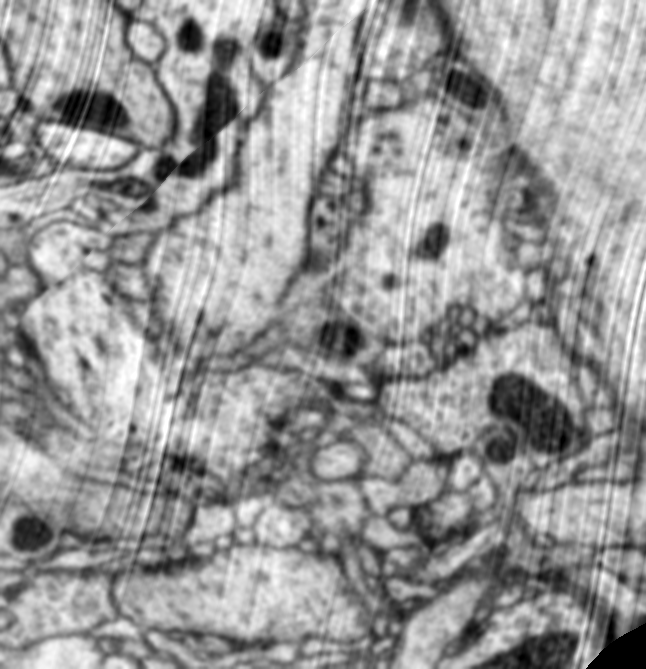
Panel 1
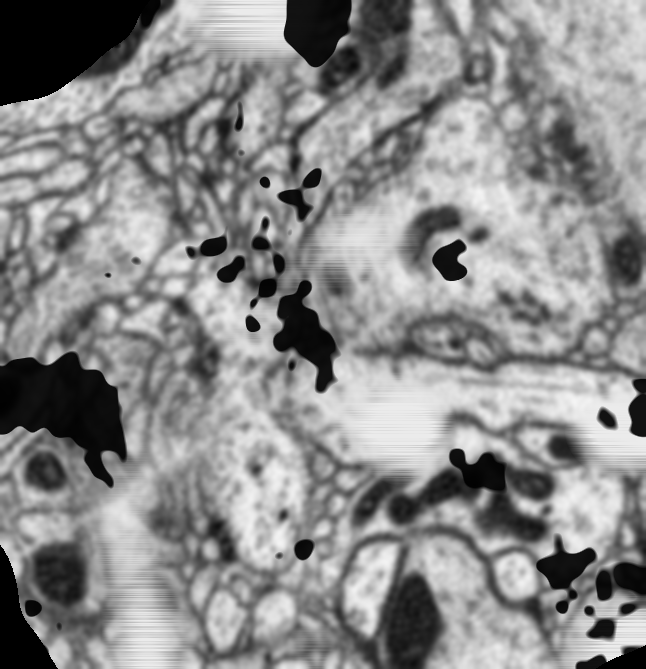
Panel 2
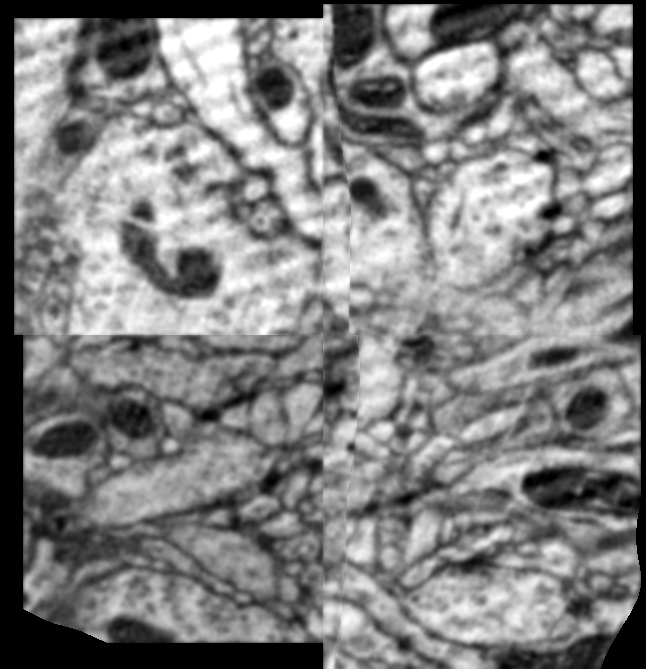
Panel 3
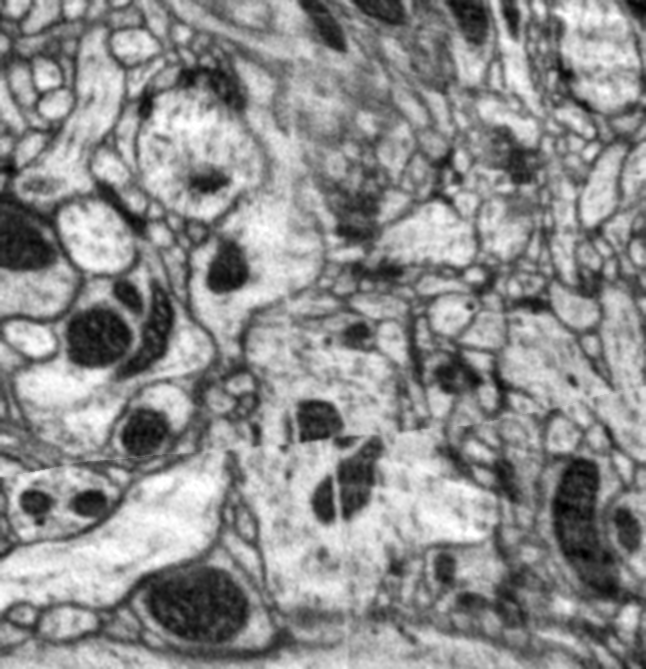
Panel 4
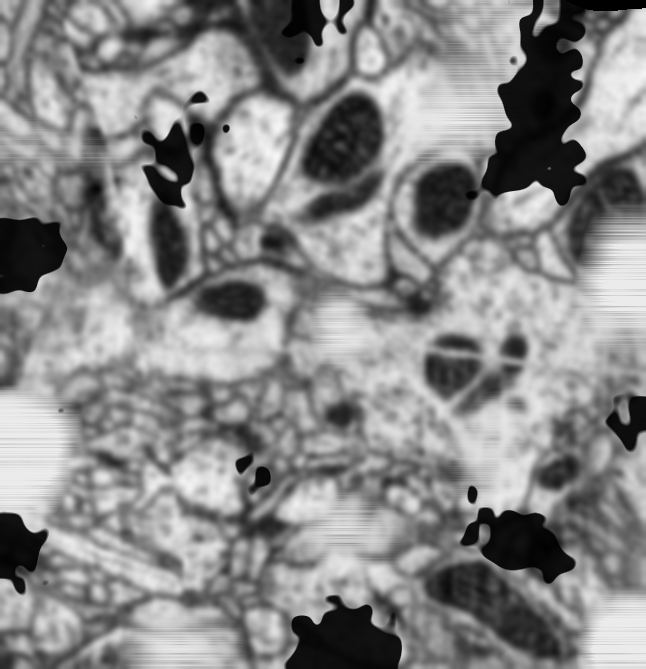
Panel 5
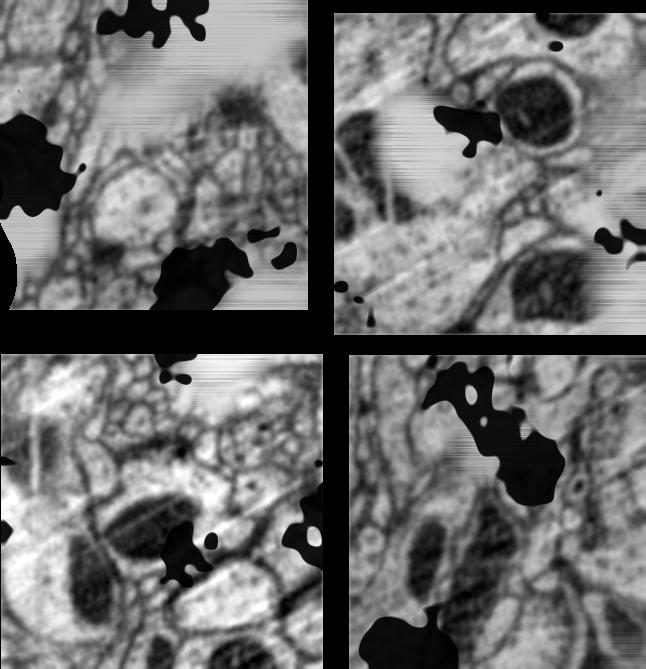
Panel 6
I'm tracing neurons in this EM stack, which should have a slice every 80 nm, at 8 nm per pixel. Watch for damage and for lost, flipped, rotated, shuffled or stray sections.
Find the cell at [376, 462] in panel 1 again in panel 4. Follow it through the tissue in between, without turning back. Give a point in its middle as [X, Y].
[488, 332]

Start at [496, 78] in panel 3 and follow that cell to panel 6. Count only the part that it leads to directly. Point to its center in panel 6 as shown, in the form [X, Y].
[239, 593]

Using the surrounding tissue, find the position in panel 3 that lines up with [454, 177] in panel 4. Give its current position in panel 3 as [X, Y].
[409, 429]

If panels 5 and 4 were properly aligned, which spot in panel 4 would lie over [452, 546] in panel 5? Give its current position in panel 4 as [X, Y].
[537, 484]

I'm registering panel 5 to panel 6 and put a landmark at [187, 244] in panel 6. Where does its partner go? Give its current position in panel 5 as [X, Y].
[244, 504]

